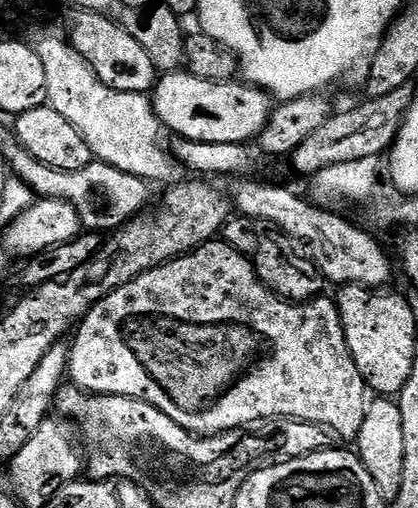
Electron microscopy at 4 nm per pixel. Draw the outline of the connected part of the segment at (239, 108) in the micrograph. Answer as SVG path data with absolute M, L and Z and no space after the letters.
M166 71L158 78L157 86L151 92L153 112L159 117L162 128L166 132L174 131L174 136L190 139L196 143L249 143L256 140L263 128L269 124L275 106L268 91L252 86L244 81L224 83L223 81L207 81L203 77L195 77L192 71Z

